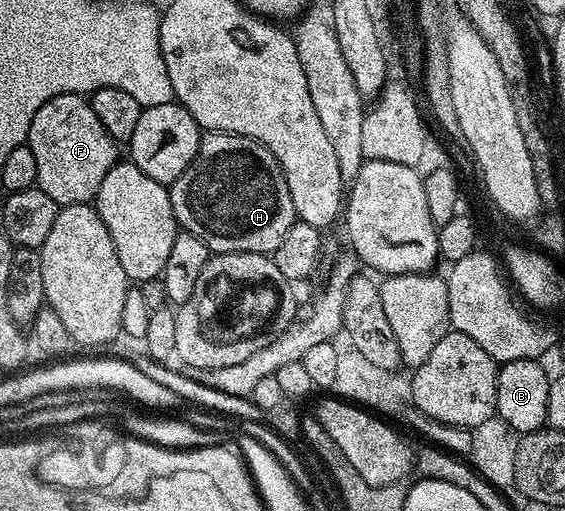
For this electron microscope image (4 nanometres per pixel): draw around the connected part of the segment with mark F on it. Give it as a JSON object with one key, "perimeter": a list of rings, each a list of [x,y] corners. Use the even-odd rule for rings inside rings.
{"perimeter":[[[63,94],[54,96],[34,112],[34,120],[30,124],[30,132],[26,145],[34,152],[34,160],[38,164],[36,186],[56,202],[57,207],[73,206],[75,202],[91,203],[98,192],[98,184],[102,184],[102,176],[118,161],[118,143],[115,138],[102,128],[102,120],[94,116],[91,101],[83,94]]]}

